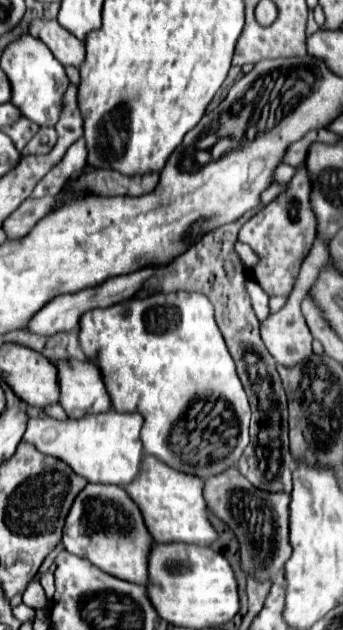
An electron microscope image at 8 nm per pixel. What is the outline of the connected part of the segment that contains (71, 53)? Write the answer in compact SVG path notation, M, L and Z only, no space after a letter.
M36 18L28 26L28 34L42 40L50 52L64 64L64 66L80 66L86 56L86 46L78 38L74 38L68 30L64 30L58 20Z

